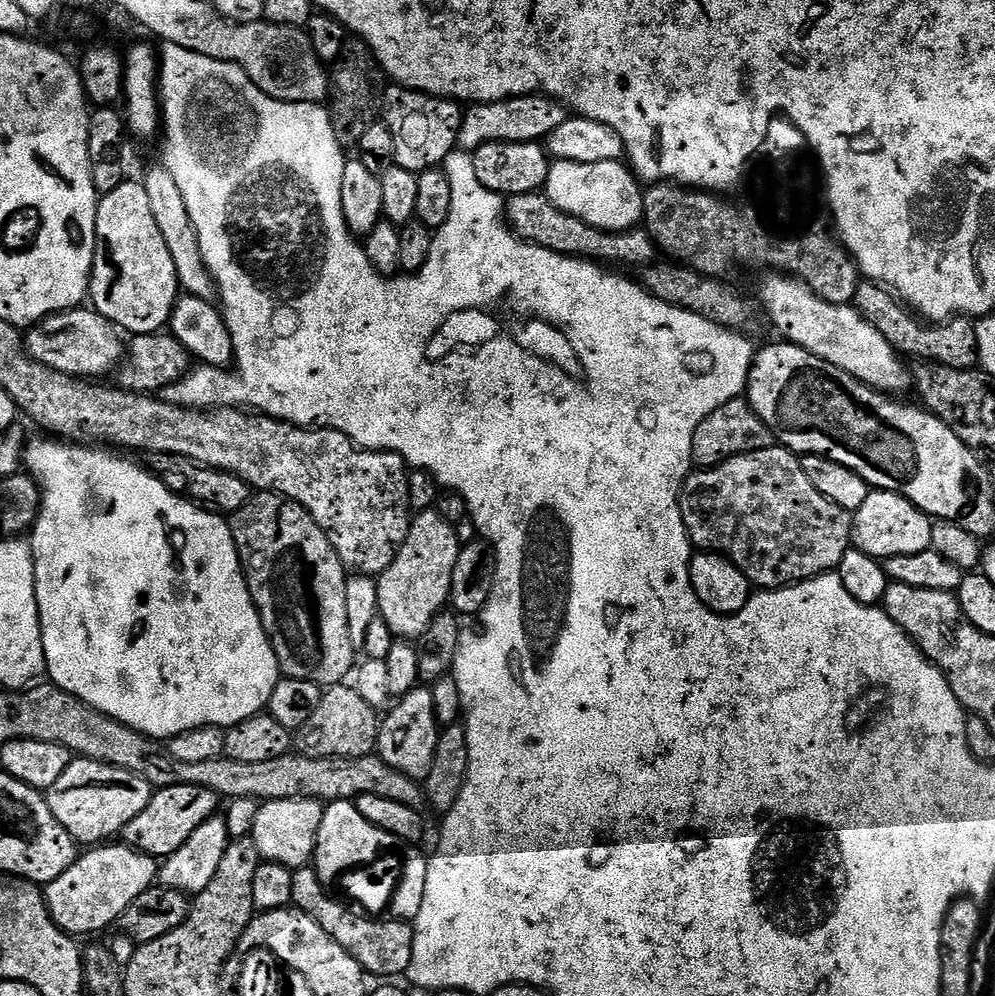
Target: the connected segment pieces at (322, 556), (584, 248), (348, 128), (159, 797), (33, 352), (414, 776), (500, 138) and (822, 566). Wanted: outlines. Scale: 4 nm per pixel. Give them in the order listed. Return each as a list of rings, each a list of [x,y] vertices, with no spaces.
[[[257,491],[238,511],[231,513],[232,537],[262,626],[280,659],[280,671],[289,680],[305,680],[321,686],[339,684],[353,671],[358,648],[350,638],[346,618],[346,569],[336,548],[300,504],[278,492]]]
[[[543,191],[507,197],[504,214],[508,227],[527,244],[536,244],[540,248],[563,256],[575,256],[606,266],[616,266],[612,264],[643,266],[653,263],[658,256],[656,243],[648,237],[643,227],[627,228],[625,232],[607,232],[598,226],[590,226],[582,222],[582,218],[574,218],[574,214],[558,210],[558,206],[554,206],[554,202],[550,202],[550,198],[544,195]]]
[[[350,36],[330,74],[329,116],[341,147],[355,147],[366,134],[369,125],[377,123],[385,87],[384,71],[376,62],[376,56],[370,51],[368,44],[359,37]]]
[[[179,784],[153,791],[146,810],[142,810],[138,818],[130,818],[130,822],[126,822],[122,833],[123,843],[146,856],[167,858],[184,845],[186,838],[190,838],[190,834],[194,834],[202,822],[217,815],[219,808],[216,807],[219,804],[222,804],[221,797],[214,790],[206,790],[202,786]]]
[[[88,306],[70,308],[66,312],[53,312],[45,320],[39,320],[37,324],[31,325],[26,332],[26,347],[28,355],[33,360],[42,362],[54,370],[58,370],[67,376],[79,376],[81,378],[104,378],[102,376],[115,373],[120,366],[120,361],[126,355],[125,345],[120,344],[121,333],[116,325],[111,324],[101,312],[97,312]]]
[[[431,687],[411,688],[405,696],[399,697],[387,712],[388,717],[385,715],[380,721],[376,752],[387,764],[394,766],[394,770],[402,770],[402,774],[406,774],[411,780],[417,782],[427,780],[441,733],[434,714]]]
[[[543,94],[510,96],[507,100],[491,100],[489,104],[473,103],[469,108],[463,113],[458,141],[459,147],[469,154],[490,142],[541,141],[570,115],[569,109],[559,100]]]
[[[783,446],[763,448],[757,452],[723,460],[714,468],[700,468],[689,472],[684,485],[680,487],[680,509],[682,510],[682,522],[686,526],[693,545],[700,550],[719,552],[721,556],[727,556],[734,562],[734,566],[738,566],[738,570],[742,570],[742,574],[746,574],[746,578],[756,590],[787,588],[790,584],[800,584],[804,580],[813,580],[816,576],[823,576],[826,572],[837,571],[842,562],[842,554],[846,554],[846,550],[854,544],[852,539],[853,513],[842,510],[842,506],[834,506],[830,498],[822,498],[822,494],[818,494],[818,490],[814,490],[814,485],[806,478],[800,465],[800,456]]]

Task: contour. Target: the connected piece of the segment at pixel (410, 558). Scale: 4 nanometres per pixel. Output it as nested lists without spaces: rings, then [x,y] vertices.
[[[435,510],[415,513],[406,542],[396,551],[394,562],[376,580],[378,590],[379,615],[390,626],[393,637],[405,641],[415,641],[430,626],[430,622],[449,603],[452,595],[452,579],[454,578],[454,562],[458,562],[458,554],[462,545],[456,537],[453,521],[447,516],[440,516]]]

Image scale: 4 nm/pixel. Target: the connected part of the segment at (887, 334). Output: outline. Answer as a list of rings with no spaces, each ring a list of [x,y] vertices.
[[[867,278],[861,279],[856,288],[851,307],[863,320],[870,322],[870,326],[874,326],[874,330],[878,330],[878,334],[882,334],[882,338],[886,338],[901,357],[913,356],[913,361],[935,362],[954,370],[977,367],[978,334],[976,324],[969,317],[954,316],[943,322],[921,322],[889,289]]]

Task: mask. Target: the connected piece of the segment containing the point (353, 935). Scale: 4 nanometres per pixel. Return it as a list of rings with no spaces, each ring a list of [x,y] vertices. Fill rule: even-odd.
[[[305,866],[293,871],[294,894],[292,904],[305,912],[350,958],[354,958],[364,967],[365,973],[376,976],[400,976],[403,977],[410,966],[410,958],[414,954],[415,927],[409,921],[397,920],[395,918],[377,918],[363,911],[351,912],[343,901],[331,897],[327,893],[325,884],[321,882],[315,867]]]

